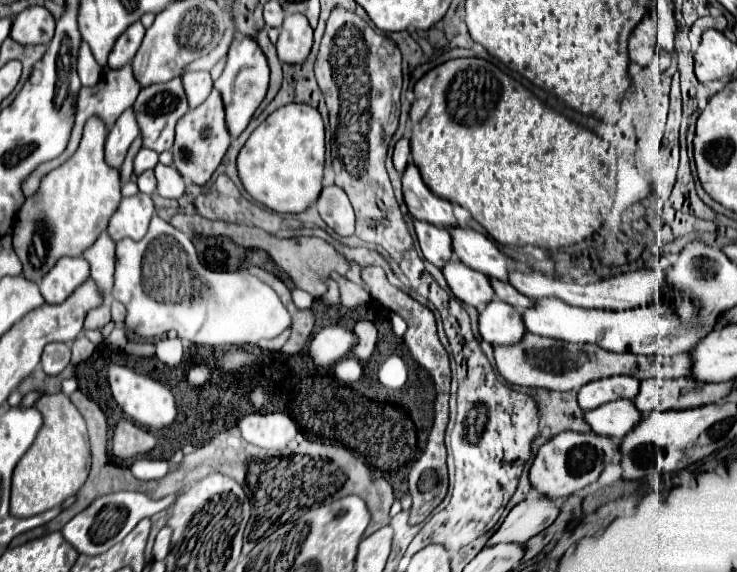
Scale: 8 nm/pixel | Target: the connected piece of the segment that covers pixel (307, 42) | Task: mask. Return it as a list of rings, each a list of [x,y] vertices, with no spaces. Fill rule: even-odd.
[[[287,14],[279,28],[277,54],[283,64],[301,64],[313,44],[313,28],[303,14]]]

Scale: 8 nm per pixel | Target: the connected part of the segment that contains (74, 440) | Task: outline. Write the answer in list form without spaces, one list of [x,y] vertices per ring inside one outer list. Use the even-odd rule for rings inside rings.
[[[61,392],[45,394],[35,402],[35,408],[43,416],[43,426],[13,470],[11,516],[15,518],[29,518],[63,504],[67,498],[75,496],[79,486],[83,486],[89,470],[91,454],[85,440],[85,422],[73,402]]]

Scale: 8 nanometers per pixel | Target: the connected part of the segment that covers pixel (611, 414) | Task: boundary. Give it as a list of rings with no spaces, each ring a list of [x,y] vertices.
[[[631,400],[607,402],[585,412],[585,422],[591,426],[591,430],[607,438],[623,438],[623,434],[627,434],[627,430],[631,430],[639,418],[641,414],[635,410],[635,406],[631,406]]]

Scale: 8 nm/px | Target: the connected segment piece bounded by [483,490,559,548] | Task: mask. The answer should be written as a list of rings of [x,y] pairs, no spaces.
[[[529,492],[529,496],[519,502],[503,520],[499,530],[493,532],[493,536],[487,540],[483,548],[491,548],[503,542],[509,544],[525,544],[529,538],[545,530],[559,514],[557,502],[547,502],[539,498],[539,494]]]

